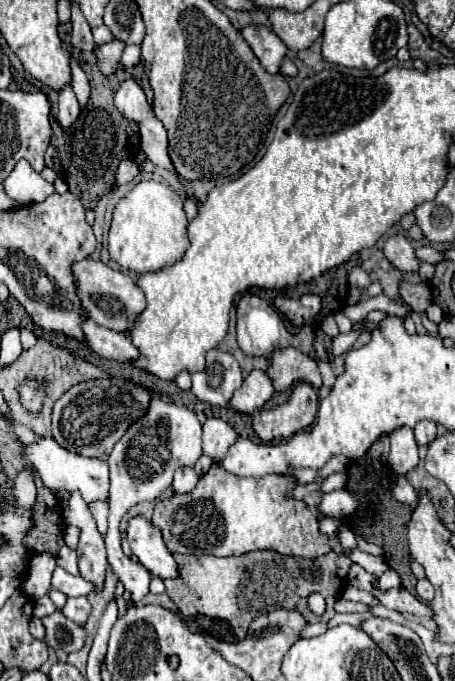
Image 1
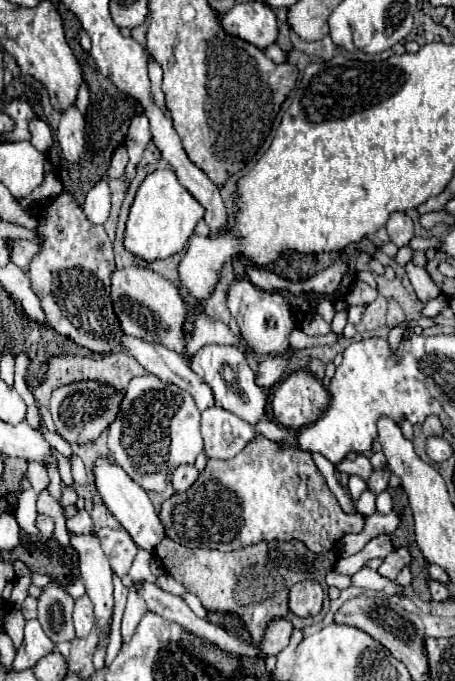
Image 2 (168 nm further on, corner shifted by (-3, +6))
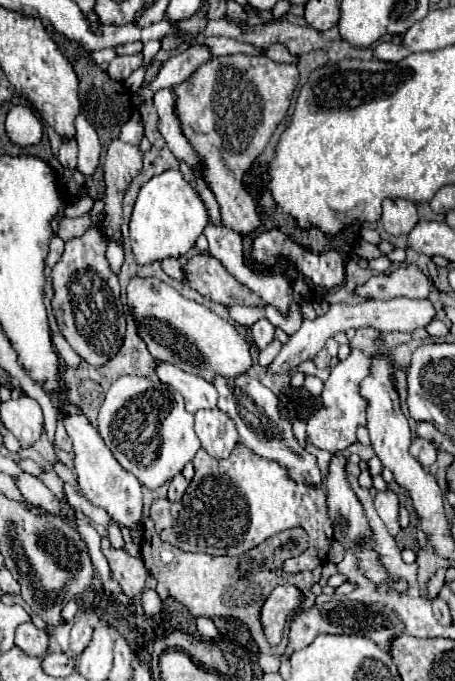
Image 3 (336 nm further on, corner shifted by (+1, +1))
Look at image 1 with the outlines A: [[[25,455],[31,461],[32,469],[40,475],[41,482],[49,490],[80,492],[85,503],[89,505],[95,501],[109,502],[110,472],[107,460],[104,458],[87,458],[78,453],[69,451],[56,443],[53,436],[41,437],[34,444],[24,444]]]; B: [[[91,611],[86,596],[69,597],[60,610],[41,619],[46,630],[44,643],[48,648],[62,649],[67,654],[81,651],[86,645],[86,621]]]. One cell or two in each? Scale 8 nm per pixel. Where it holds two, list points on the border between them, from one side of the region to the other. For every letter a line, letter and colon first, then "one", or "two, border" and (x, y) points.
A: one
B: two, border (60, 609), (67, 618), (79, 625), (85, 626)

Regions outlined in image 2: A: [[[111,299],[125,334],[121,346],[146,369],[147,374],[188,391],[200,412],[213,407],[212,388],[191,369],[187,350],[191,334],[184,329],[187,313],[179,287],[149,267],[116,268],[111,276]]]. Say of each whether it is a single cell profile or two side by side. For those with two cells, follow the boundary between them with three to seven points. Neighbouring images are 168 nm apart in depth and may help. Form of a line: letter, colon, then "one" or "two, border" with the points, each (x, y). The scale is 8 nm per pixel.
A: two, border (125, 334), (142, 338), (148, 342), (162, 344), (189, 360)

